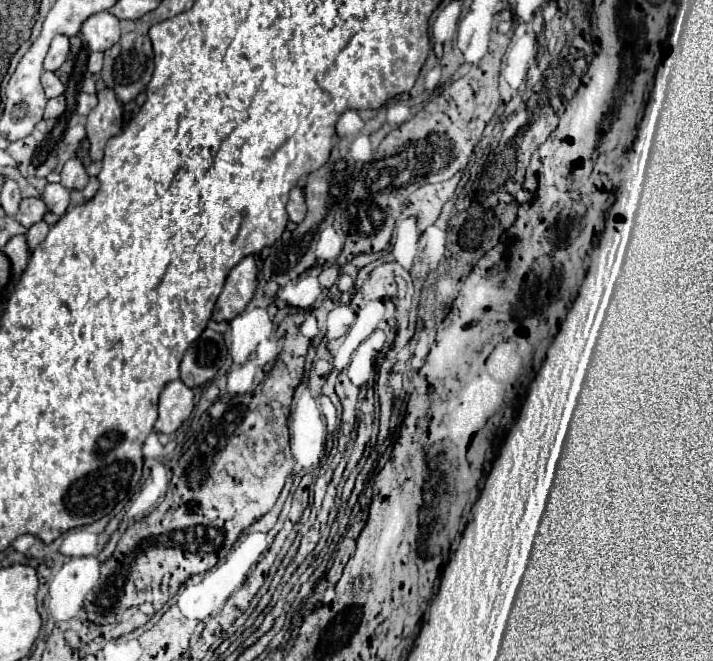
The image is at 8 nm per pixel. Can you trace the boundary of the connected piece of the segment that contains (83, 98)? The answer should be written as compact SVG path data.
M79 93L79 98L77 98L77 110L87 110L87 114L97 106L97 96L87 93Z

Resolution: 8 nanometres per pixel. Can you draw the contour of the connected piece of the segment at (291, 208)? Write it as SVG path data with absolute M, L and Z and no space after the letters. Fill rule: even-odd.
M297 186L291 190L289 202L287 202L287 216L295 224L299 224L305 218L305 198L303 198L301 188L297 188Z

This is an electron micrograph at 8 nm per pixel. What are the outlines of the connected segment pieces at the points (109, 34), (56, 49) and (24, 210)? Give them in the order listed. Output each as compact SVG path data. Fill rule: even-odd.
M107 10L97 12L83 22L79 36L85 38L85 42L93 52L105 52L107 48L119 42L119 36L121 36L119 20Z
M65 36L53 38L51 48L47 52L47 58L45 58L45 70L55 72L65 62L67 54L69 54L69 38L65 38Z
M25 198L19 206L19 212L15 214L15 218L25 226L31 228L33 224L41 222L43 216L47 214L47 206L41 198Z

